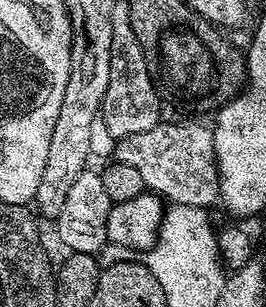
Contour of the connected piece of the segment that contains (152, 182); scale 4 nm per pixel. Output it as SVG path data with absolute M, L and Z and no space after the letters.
M161 121L156 127L146 129L145 132L134 133L132 136L121 138L119 142L115 144L114 159L115 162L121 163L122 165L134 165L134 169L138 169L139 175L142 176L145 188L147 188L149 192L159 195L161 199L167 201L169 204L194 205L195 207L208 209L211 208L210 205L212 202L215 204L220 198L220 174L216 168L216 154L214 153L212 133L207 126L203 127L200 123L167 123L167 121Z

